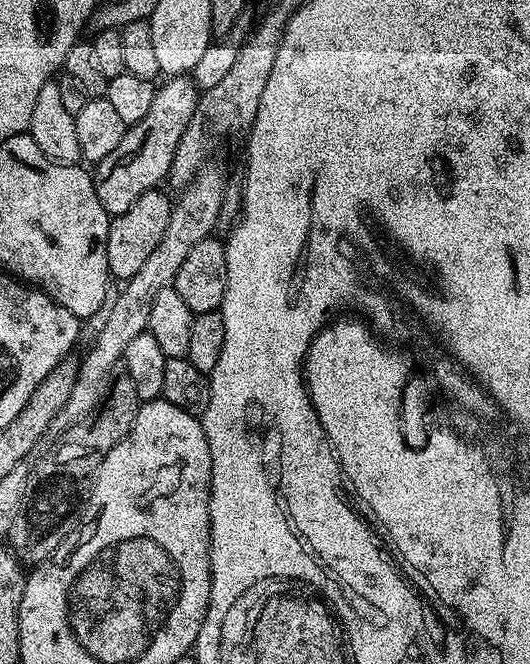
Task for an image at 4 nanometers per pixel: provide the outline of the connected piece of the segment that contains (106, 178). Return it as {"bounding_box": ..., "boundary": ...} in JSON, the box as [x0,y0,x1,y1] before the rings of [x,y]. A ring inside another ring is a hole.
{"bounding_box":[94,75,201,217],"boundary":[[[191,75],[174,76],[163,81],[154,94],[150,110],[142,122],[127,125],[122,142],[106,154],[94,168],[94,183],[98,202],[108,211],[109,217],[126,214],[142,194],[152,188],[160,188],[168,179],[175,151],[178,150],[182,134],[189,126],[201,93]]]}

